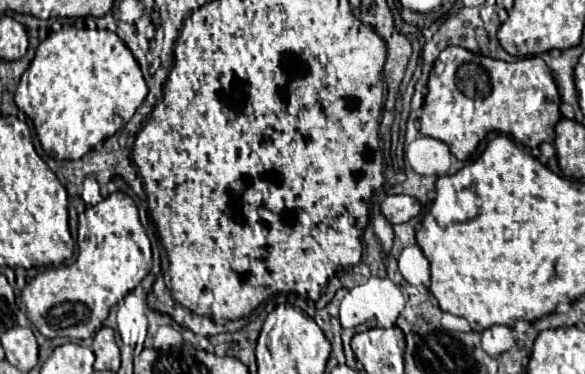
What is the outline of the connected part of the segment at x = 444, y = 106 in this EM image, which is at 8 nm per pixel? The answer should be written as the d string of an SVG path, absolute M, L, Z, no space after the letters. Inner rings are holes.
M466 51L466 61L478 61L482 67L478 63L464 63L456 71L456 65L452 65L450 61L440 61L440 59L434 61L420 117L422 135L444 141L450 147L452 155L460 161L470 159L475 154L480 141L490 131L506 133L524 147L538 147L540 143L554 141L556 137L554 127L562 119L560 113L562 99L556 81L552 77L552 71L540 57L524 57L506 63L500 59L472 55Z

